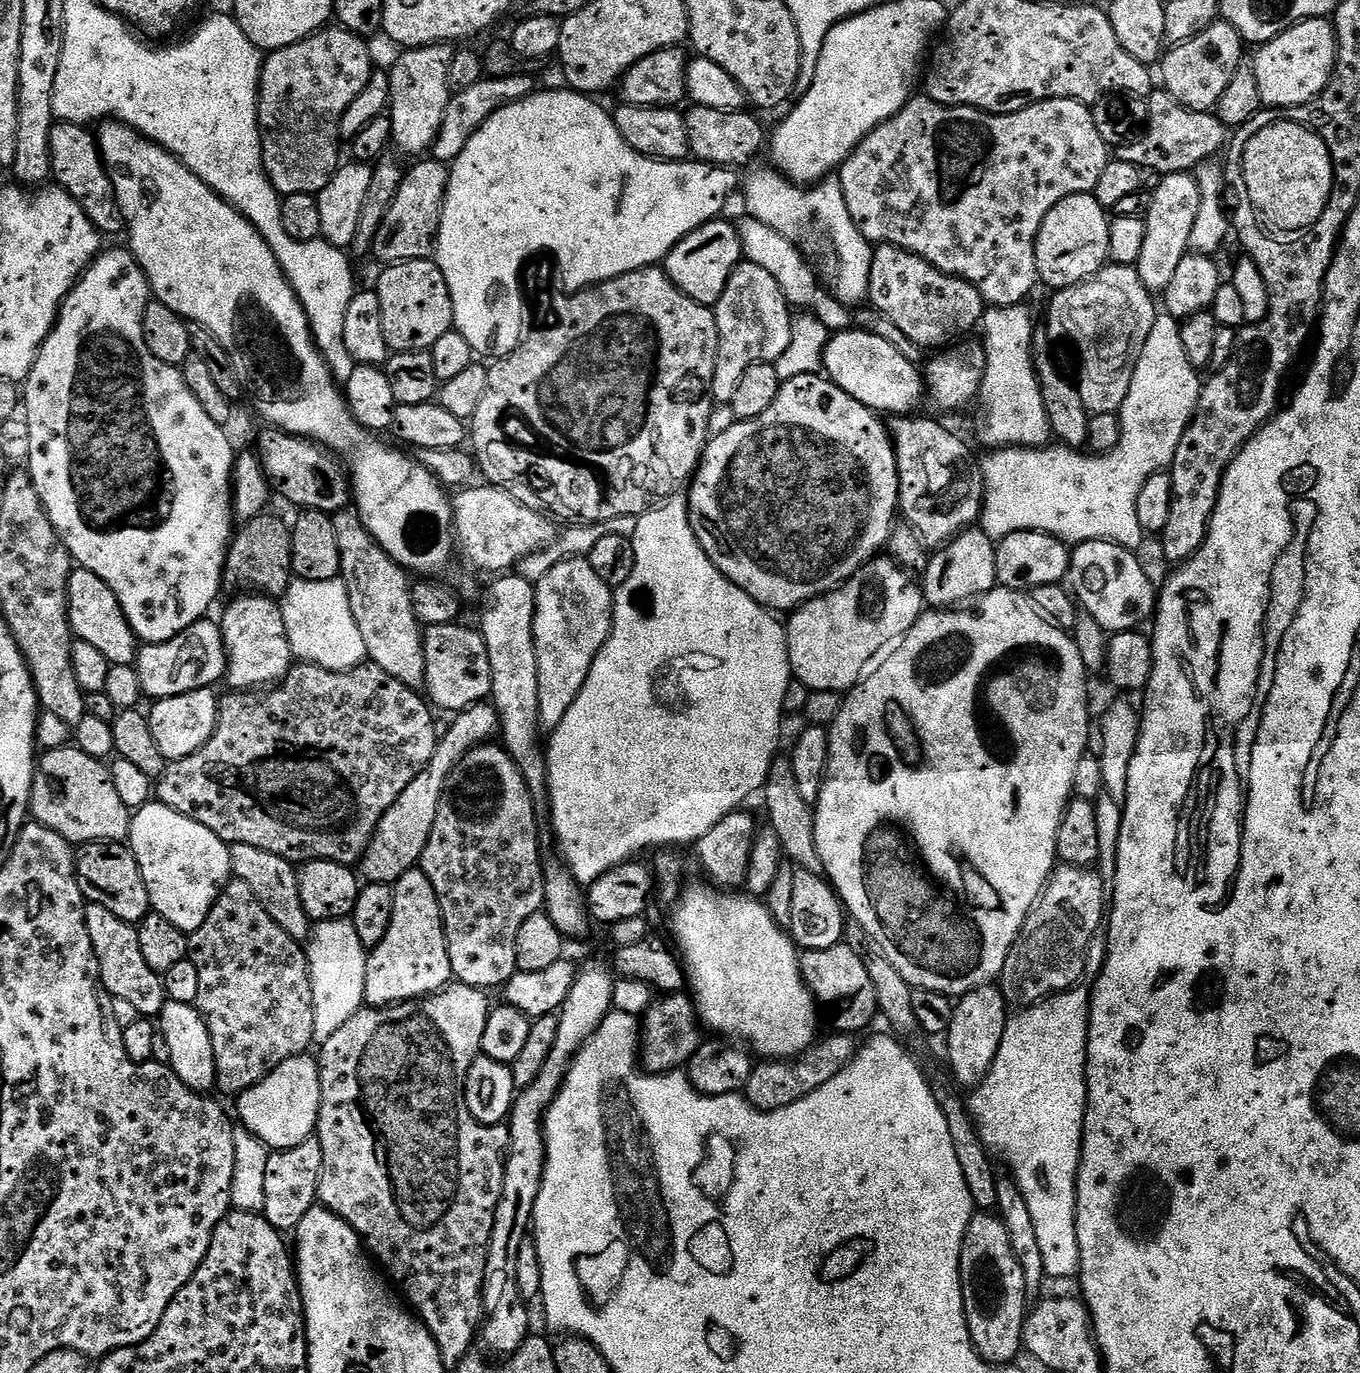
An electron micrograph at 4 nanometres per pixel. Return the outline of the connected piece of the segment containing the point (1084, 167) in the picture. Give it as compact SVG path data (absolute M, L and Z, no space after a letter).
M916 94L906 106L902 106L898 114L866 134L862 143L844 159L838 175L854 225L858 226L858 230L871 245L892 244L896 248L913 252L948 276L957 276L973 284L978 294L982 294L985 305L1005 308L1025 303L1029 299L1027 296L1038 288L1040 275L1036 265L1036 239L1046 214L1050 214L1050 210L1054 210L1062 198L1070 198L1070 194L1095 193L1098 178L1102 178L1102 170L1106 170L1109 159L1110 145L1104 141L1102 134L1098 134L1091 107L1077 100L1054 98L1031 104L1017 112L981 112L979 108L951 108L949 104L934 102L926 94Z

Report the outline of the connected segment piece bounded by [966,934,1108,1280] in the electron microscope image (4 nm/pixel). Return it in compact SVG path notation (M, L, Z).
M1097 934L1090 938L1090 946L1086 950L1086 962L1084 963L1083 982L1059 992L1057 996L1049 996L1048 999L1040 1001L1017 1011L1011 1017L1006 1026L1006 1034L1002 1034L1002 1046L998 1046L998 1054L986 1074L986 1078L976 1088L971 1089L967 1097L966 1105L980 1129L980 1141L984 1143L989 1153L1001 1152L1004 1160L1008 1163L1007 1171L1010 1173L1016 1185L1022 1190L1026 1198L1026 1206L1030 1206L1030 1218L1034 1218L1034 1234L1038 1234L1038 1247L1042 1249L1042 1266L1045 1277L1056 1280L1064 1280L1067 1276L1075 1277L1080 1270L1080 1251L1078 1250L1078 1234L1076 1233L1076 1175L1080 1169L1080 1144L1084 1141L1084 1112L1088 1108L1088 1004L1092 1001L1092 993L1089 986L1095 984L1100 977L1100 971L1104 968L1104 959L1108 956L1107 935Z

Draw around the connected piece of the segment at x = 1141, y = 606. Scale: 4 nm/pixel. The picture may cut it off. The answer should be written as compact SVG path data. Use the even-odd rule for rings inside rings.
M1091 540L1085 544L1075 545L1071 549L1067 574L1067 579L1072 580L1071 591L1074 593L1079 607L1094 617L1098 621L1098 626L1102 626L1104 631L1109 634L1139 629L1140 623L1147 616L1149 619L1155 613L1158 592L1155 587L1152 589L1152 584L1148 581L1148 576L1144 573L1144 568L1140 565L1140 560L1136 555L1137 553L1133 549L1123 548L1120 544L1111 544L1109 540Z

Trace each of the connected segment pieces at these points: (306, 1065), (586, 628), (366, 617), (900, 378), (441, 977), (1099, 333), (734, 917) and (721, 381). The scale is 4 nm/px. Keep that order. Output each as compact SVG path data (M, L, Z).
M311 1055L295 1056L278 1066L262 1082L235 1097L235 1115L269 1149L293 1148L313 1139L320 1113L320 1065Z
M565 558L558 561L546 578L535 581L534 650L538 654L538 718L540 727L551 730L566 718L566 710L574 706L574 698L582 690L602 646L612 635L613 585L602 582L587 558Z
M345 510L332 516L334 534L338 534L340 576L350 598L350 614L358 622L367 659L382 666L386 674L394 674L398 682L417 690L423 689L426 658L423 656L422 625L415 617L415 604L411 600L413 581L409 573L384 553L362 526L355 511Z
M840 332L829 339L824 351L827 379L877 414L912 414L926 392L926 380L920 372L884 336L872 332Z
M419 867L412 868L392 885L392 893L394 915L390 917L390 930L386 930L386 938L368 952L366 962L364 1002L373 1008L432 996L448 987L453 979L442 910L438 894L434 894L434 886L430 886L430 878L426 878Z
M1109 263L1088 280L1053 291L1051 295L1046 332L1053 341L1069 340L1080 355L1078 387L1082 406L1092 416L1119 413L1130 392L1135 364L1158 315L1153 293L1146 290L1135 267Z
M703 883L682 889L672 912L672 936L686 969L686 984L701 1025L712 1031L709 1033L719 1034L733 1042L743 1042L760 1058L786 1060L801 1056L818 1039L818 1001L800 973L801 953L797 945L772 917L763 899L747 894L725 894L711 883Z
M745 259L730 274L722 298L714 305L716 325L718 326L718 358L714 366L714 382L710 386L710 395L717 405L731 404L734 390L746 370L755 364L775 364L786 346L790 346L790 330L794 309L789 304L782 286L777 280L754 266L754 262Z

